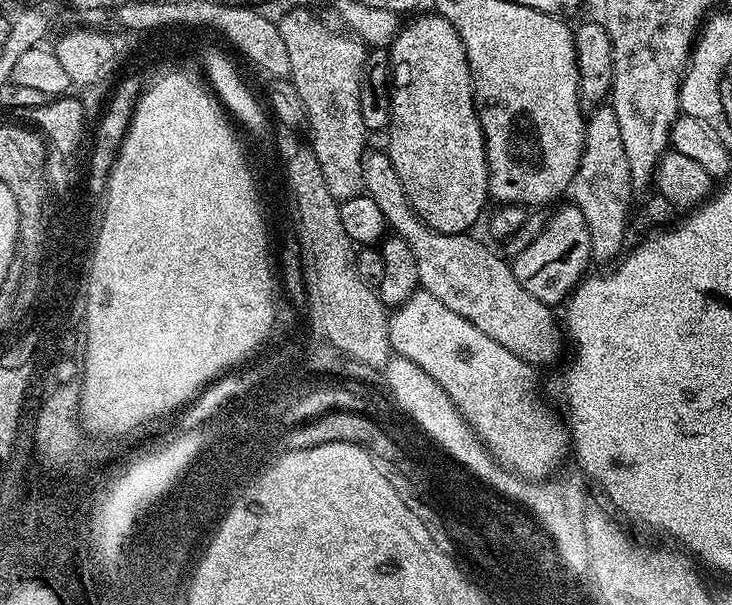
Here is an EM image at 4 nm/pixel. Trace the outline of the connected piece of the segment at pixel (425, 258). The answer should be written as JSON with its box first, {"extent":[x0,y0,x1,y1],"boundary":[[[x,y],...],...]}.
{"extent":[364,151,560,366],"boundary":[[[369,151],[364,158],[364,192],[381,207],[387,227],[410,242],[417,259],[420,288],[438,298],[462,318],[474,323],[487,337],[533,366],[552,361],[560,340],[553,309],[522,290],[511,263],[500,258],[469,233],[442,234],[422,222],[409,204],[402,178],[394,171],[387,151]]]}

